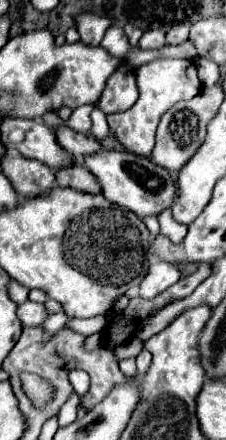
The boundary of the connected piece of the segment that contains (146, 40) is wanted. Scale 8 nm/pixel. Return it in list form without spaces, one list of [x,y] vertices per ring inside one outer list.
[[[149,30],[141,36],[139,40],[139,48],[147,50],[147,48],[161,48],[165,46],[165,34],[161,30]]]

